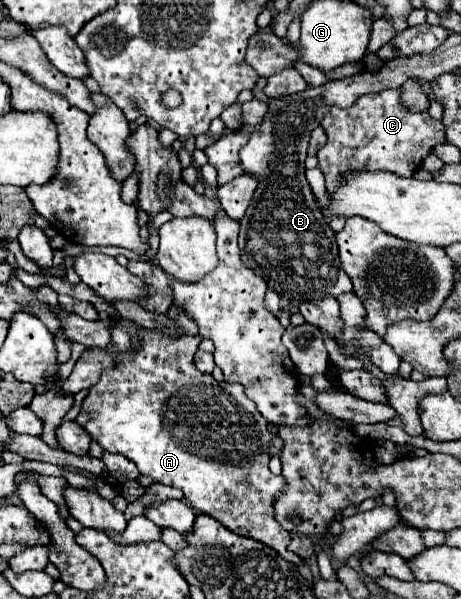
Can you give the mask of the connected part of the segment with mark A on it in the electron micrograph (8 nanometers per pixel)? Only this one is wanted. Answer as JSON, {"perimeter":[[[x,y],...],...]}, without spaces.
{"perimeter":[[[119,319],[119,321],[115,323],[113,333],[111,333],[111,343],[105,347],[105,351],[107,351],[109,355],[115,357],[115,363],[113,363],[111,367],[107,367],[107,369],[101,373],[99,383],[93,385],[93,387],[89,389],[89,395],[85,397],[85,401],[83,401],[83,405],[81,405],[81,413],[77,415],[75,421],[77,421],[77,423],[79,423],[79,425],[81,425],[103,449],[105,449],[105,451],[109,451],[109,453],[119,453],[119,455],[131,459],[131,461],[137,465],[137,469],[139,469],[141,475],[151,477],[155,483],[163,483],[163,485],[171,485],[171,487],[181,489],[181,491],[185,493],[187,505],[191,505],[191,507],[195,509],[195,513],[211,515],[211,517],[217,519],[221,525],[225,525],[229,531],[233,531],[233,533],[237,533],[237,535],[253,537],[253,539],[257,539],[257,541],[269,545],[271,549],[275,549],[283,559],[287,559],[287,561],[291,561],[291,563],[299,563],[301,559],[299,559],[297,555],[293,555],[293,553],[287,549],[287,547],[289,547],[289,541],[291,541],[289,531],[285,531],[285,529],[277,523],[277,519],[275,519],[275,515],[273,515],[275,495],[281,493],[281,491],[285,491],[287,483],[285,483],[285,477],[273,475],[273,473],[269,471],[269,459],[271,459],[269,449],[271,449],[271,441],[273,441],[273,433],[269,431],[269,421],[267,421],[265,417],[261,417],[261,413],[257,411],[255,403],[245,395],[245,391],[243,391],[243,387],[241,387],[239,383],[225,383],[225,381],[219,383],[219,381],[213,379],[213,375],[205,375],[205,373],[197,371],[197,367],[193,367],[193,355],[195,355],[195,351],[197,351],[199,341],[201,341],[199,335],[197,335],[197,337],[189,337],[189,335],[169,337],[169,335],[165,335],[165,333],[161,333],[161,331],[145,329],[143,325],[135,323],[135,327],[137,327],[137,339],[139,339],[139,341],[137,341],[137,349],[135,349],[135,347],[133,347],[133,341],[131,341],[131,335],[129,335],[129,331],[127,331],[127,325],[131,325],[131,323],[133,323],[133,321],[129,321],[129,319]]]}

